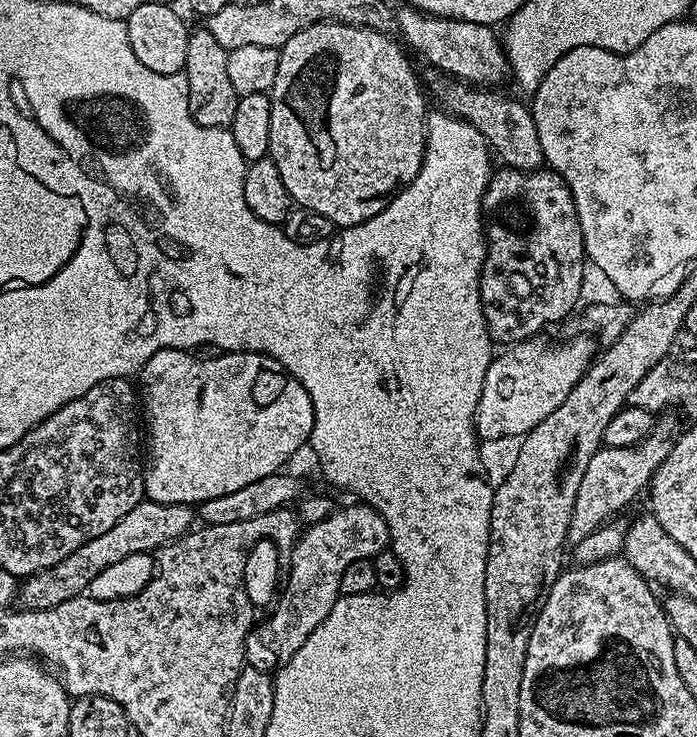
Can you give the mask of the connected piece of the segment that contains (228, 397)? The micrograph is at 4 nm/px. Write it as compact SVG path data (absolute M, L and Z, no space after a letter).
M163 348L158 350L154 354L154 358L150 358L145 362L144 367L140 369L138 373L138 400L142 405L142 416L146 421L146 467L144 469L144 495L149 500L158 502L159 504L186 504L189 506L199 506L206 502L208 499L219 498L224 494L233 493L234 490L240 490L242 487L249 485L252 482L256 482L260 478L266 478L267 475L274 475L279 473L284 463L299 450L300 447L307 445L312 438L312 431L314 430L314 406L310 402L310 394L302 386L302 382L298 382L292 377L289 372L282 366L282 362L278 362L274 358L270 358L266 354L261 352L224 352L223 354L212 354L209 360L199 360L196 354L183 348Z

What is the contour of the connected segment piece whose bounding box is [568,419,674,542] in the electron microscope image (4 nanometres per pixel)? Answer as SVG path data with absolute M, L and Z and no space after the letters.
M661 419L641 444L635 444L629 448L605 448L601 446L594 454L594 458L590 458L590 466L586 466L586 474L582 474L582 486L578 486L578 498L574 498L574 510L568 527L569 541L575 542L586 538L586 534L599 528L601 524L611 521L615 517L612 515L622 511L643 488L645 491L651 485L652 475L658 470L658 466L662 466L662 462L666 462L666 454L670 454L673 443L674 431L672 432L671 422Z

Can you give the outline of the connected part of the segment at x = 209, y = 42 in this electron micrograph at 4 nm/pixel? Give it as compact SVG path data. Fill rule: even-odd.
M207 26L193 27L188 33L186 42L186 66L183 73L188 80L188 109L198 122L198 126L210 126L211 128L228 128L234 118L234 110L238 110L240 97L237 96L234 86L230 86L230 73L226 70L229 49L218 46L218 38L210 34Z

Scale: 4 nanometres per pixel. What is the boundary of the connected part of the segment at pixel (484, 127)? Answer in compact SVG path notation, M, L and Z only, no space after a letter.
M436 78L432 84L432 92L443 111L470 122L488 139L491 151L504 159L509 168L517 168L520 172L539 172L545 167L542 154L542 142L538 142L538 126L534 126L532 109L520 100L511 100L508 96L499 96L499 91L485 90L455 78Z

